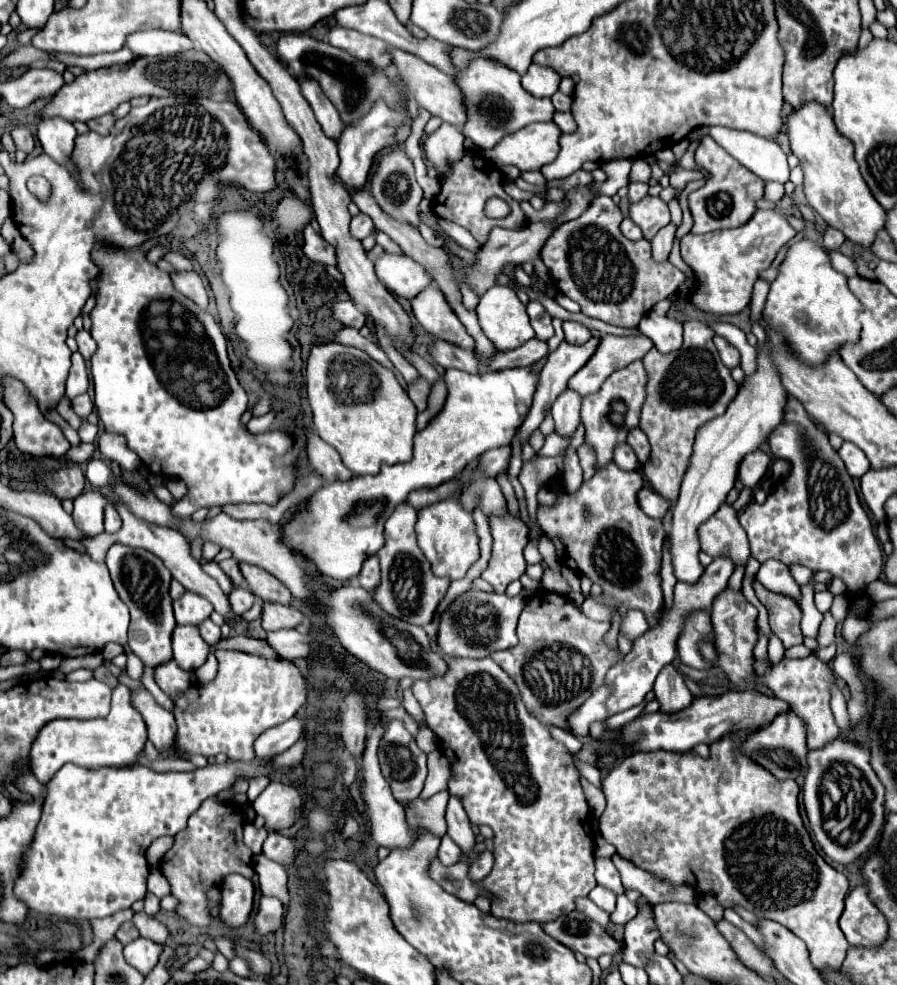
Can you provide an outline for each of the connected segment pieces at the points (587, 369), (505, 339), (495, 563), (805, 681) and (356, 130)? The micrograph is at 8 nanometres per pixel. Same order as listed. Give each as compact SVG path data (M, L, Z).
M606 334L600 338L592 358L570 378L568 386L576 390L580 396L592 394L604 384L604 378L608 378L612 370L628 366L634 360L642 360L652 346L654 342L644 334L636 336Z
M492 286L480 298L476 314L482 332L498 350L510 350L534 336L526 306L518 300L510 286Z
M508 508L502 516L488 516L488 522L494 544L492 558L488 568L482 572L482 578L500 594L510 582L526 572L524 548L528 544L528 528L518 516L512 516Z
M812 652L808 658L802 660L784 658L780 664L772 666L768 674L762 676L762 682L768 688L772 688L776 698L784 700L796 714L800 714L800 718L806 720L806 742L810 750L814 746L824 746L824 742L830 742L840 734L834 714L830 710L830 698L832 698L830 688L836 682L836 676L832 668L816 656L816 652Z
M376 102L376 106L370 110L370 114L360 118L360 122L346 126L344 134L338 138L338 154L340 154L338 176L348 188L362 188L366 184L366 176L370 172L372 158L376 156L378 150L382 150L386 146L396 146L394 128L398 124L402 124L402 120L404 120L404 114L394 112L384 102Z

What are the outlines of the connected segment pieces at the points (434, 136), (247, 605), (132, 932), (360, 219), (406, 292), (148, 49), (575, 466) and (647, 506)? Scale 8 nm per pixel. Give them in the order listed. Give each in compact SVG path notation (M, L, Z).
M442 122L438 130L434 130L422 144L428 162L436 166L438 174L444 174L444 168L448 162L454 162L454 158L462 158L466 154L464 146L464 136L456 126L450 126L448 122Z
M234 588L228 598L230 598L232 608L236 610L236 614L248 612L252 608L252 604L254 604L254 594L250 590L246 590L246 588Z
M126 922L126 924L122 924L120 926L120 930L116 932L116 936L120 938L120 942L124 942L124 944L128 944L128 942L132 942L132 940L136 940L140 934L138 934L138 930L136 930L136 926L134 924L130 924L130 922Z
M360 212L358 216L352 218L352 222L350 222L350 232L352 232L354 238L358 238L358 240L370 236L370 234L374 232L374 222L372 222L372 218L368 218L366 214Z
M386 252L376 258L374 266L380 282L388 290L392 290L392 294L402 296L406 300L416 298L424 288L430 286L430 282L434 282L432 274L408 254Z
M136 32L128 36L126 46L134 52L134 56L176 56L194 48L194 42L182 32Z
M580 422L578 428L573 434L570 446L564 455L564 471L562 482L569 492L575 492L580 488L583 482L583 471L579 463L577 449L584 443L585 428Z
M642 488L638 492L638 502L640 502L640 508L644 510L644 514L648 514L650 518L656 518L656 520L662 520L666 516L666 512L670 510L670 500L666 500L652 488Z

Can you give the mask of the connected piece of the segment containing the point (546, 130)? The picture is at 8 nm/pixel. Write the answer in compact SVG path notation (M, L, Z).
M536 122L508 138L502 138L500 144L490 150L482 150L482 154L496 168L514 164L520 170L540 170L542 166L556 160L560 152L560 136L562 130L558 124Z

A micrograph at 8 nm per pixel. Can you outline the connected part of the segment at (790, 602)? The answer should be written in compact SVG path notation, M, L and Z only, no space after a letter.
M754 580L754 590L756 590L758 600L766 606L770 614L772 632L782 640L784 648L802 644L802 632L800 632L802 610L798 602L786 594L778 594L764 588L758 580Z

